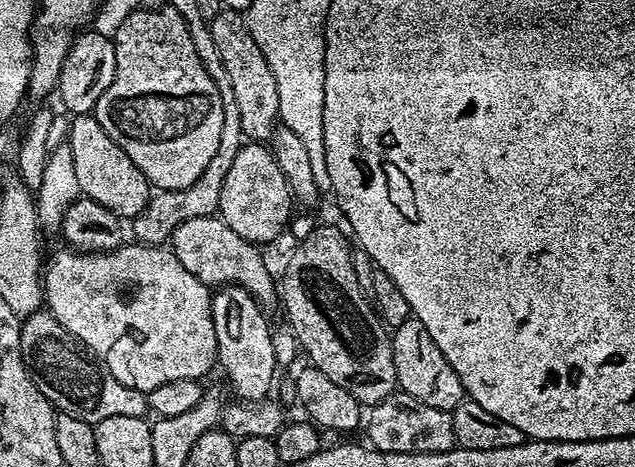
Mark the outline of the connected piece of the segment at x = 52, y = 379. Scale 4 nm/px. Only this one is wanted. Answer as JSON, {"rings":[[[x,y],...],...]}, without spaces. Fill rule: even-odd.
{"rings":[[[40,310],[20,323],[21,358],[27,372],[33,378],[37,390],[54,406],[56,412],[73,414],[85,422],[97,425],[105,418],[146,417],[147,393],[130,388],[113,378],[106,368],[100,366],[89,355],[86,348],[57,322],[50,311]]]}

